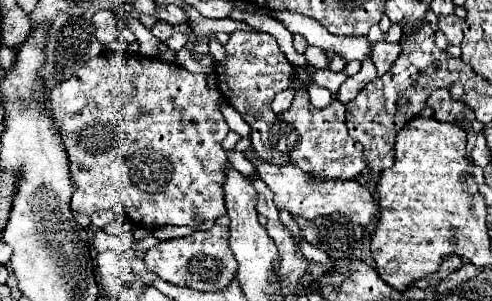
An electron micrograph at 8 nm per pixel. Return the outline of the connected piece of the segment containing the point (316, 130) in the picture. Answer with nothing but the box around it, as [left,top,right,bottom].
[215,30,365,180]

